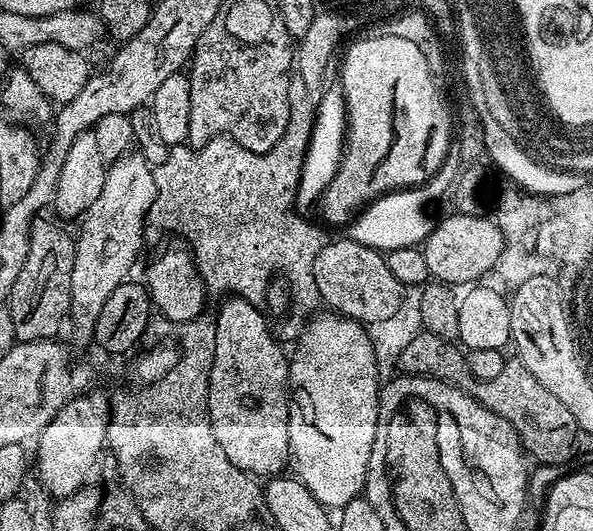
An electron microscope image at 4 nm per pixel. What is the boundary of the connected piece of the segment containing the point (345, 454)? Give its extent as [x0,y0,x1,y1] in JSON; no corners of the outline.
[289,313,381,509]

